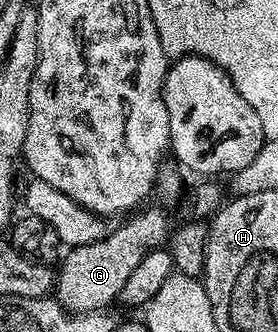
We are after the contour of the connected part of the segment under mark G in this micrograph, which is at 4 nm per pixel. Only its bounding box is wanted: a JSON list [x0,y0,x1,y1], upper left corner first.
[55,208,171,314]

